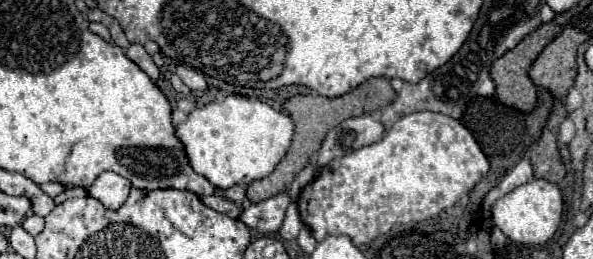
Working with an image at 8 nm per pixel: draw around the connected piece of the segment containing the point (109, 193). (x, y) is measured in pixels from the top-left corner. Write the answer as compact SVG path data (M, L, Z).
M105 171L101 173L93 185L87 187L87 193L101 201L107 209L119 209L125 199L129 197L129 191L131 191L131 181L127 181L125 177L113 173L113 171Z

